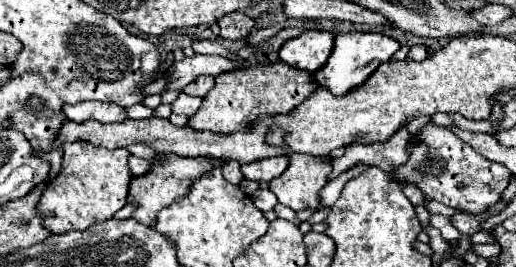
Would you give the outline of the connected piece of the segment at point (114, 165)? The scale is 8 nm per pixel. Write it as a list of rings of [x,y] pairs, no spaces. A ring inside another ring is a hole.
[[[83,141],[63,145],[63,169],[47,185],[39,199],[39,211],[45,219],[45,227],[53,233],[67,233],[71,229],[85,231],[93,223],[111,219],[125,203],[129,195],[129,183],[133,173],[129,169],[127,149],[91,147]]]

